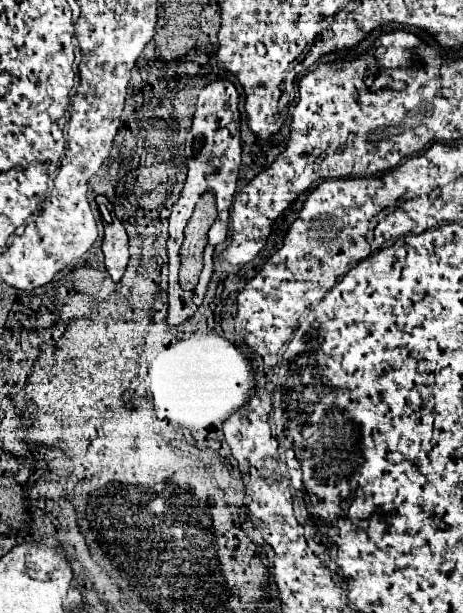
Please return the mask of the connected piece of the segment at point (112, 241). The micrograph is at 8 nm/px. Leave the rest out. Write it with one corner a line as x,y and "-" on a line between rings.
121,222
105,224
105,236
103,236
103,254
105,254
105,268
111,274
115,282
121,280
129,252
127,252
127,232

